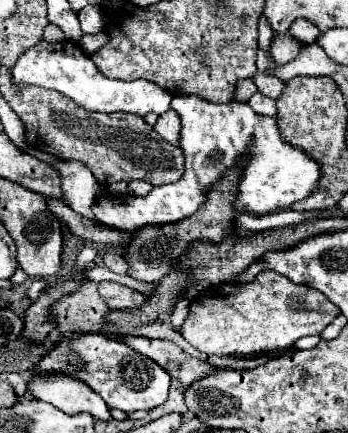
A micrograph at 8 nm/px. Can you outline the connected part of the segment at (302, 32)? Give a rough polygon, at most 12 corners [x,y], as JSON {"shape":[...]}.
{"shape":[[300,18],[290,26],[302,44],[314,44],[320,30],[312,22]]}

